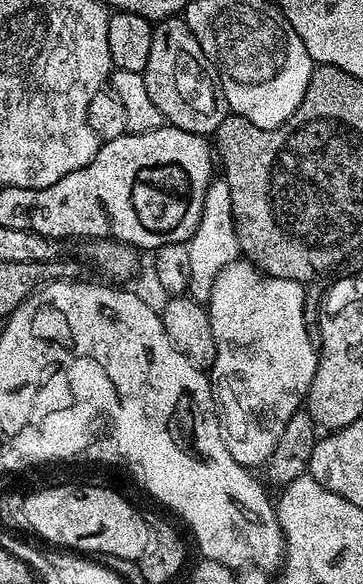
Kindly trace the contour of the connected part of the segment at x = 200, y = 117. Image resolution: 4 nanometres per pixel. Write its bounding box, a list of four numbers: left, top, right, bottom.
[143,17,230,136]

